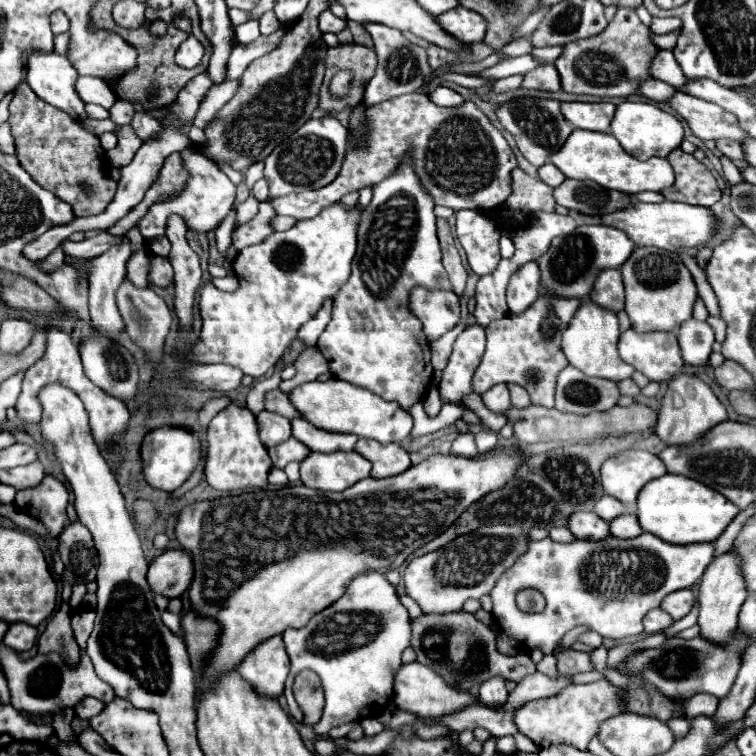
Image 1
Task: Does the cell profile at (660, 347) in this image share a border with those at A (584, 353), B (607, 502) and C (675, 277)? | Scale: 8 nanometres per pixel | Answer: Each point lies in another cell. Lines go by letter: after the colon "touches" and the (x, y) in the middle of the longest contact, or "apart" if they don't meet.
A: touches (621, 356)
B: apart
C: touches (652, 331)

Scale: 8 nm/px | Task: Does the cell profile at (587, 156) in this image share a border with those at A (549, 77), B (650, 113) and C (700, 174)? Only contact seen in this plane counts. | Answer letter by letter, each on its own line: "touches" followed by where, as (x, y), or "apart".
A: apart
B: touches (633, 155)
C: touches (674, 174)

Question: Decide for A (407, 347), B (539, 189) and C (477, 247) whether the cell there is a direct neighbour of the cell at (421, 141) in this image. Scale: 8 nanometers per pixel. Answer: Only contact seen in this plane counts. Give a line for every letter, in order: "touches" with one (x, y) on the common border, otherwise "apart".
A: touches (420, 183)
B: touches (511, 188)
C: touches (474, 209)

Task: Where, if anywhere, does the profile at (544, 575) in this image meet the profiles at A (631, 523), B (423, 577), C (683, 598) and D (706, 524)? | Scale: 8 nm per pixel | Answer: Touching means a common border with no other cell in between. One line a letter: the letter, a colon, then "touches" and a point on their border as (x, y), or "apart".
A: touches (629, 538)
B: touches (509, 567)
C: touches (671, 592)
D: touches (676, 543)

